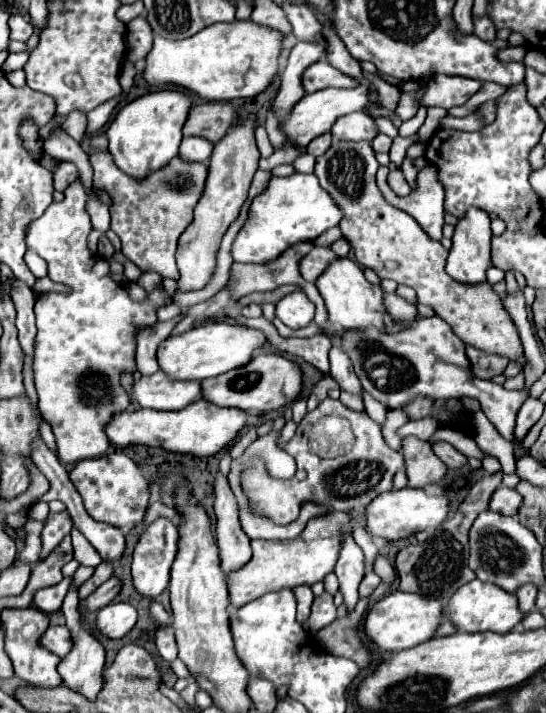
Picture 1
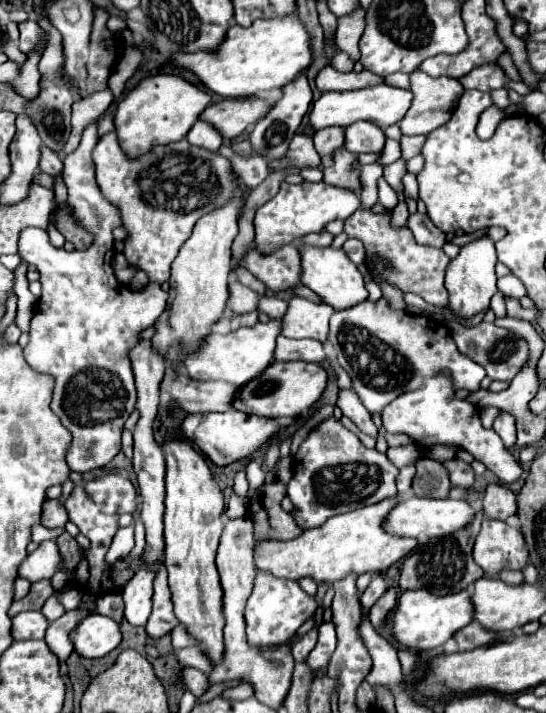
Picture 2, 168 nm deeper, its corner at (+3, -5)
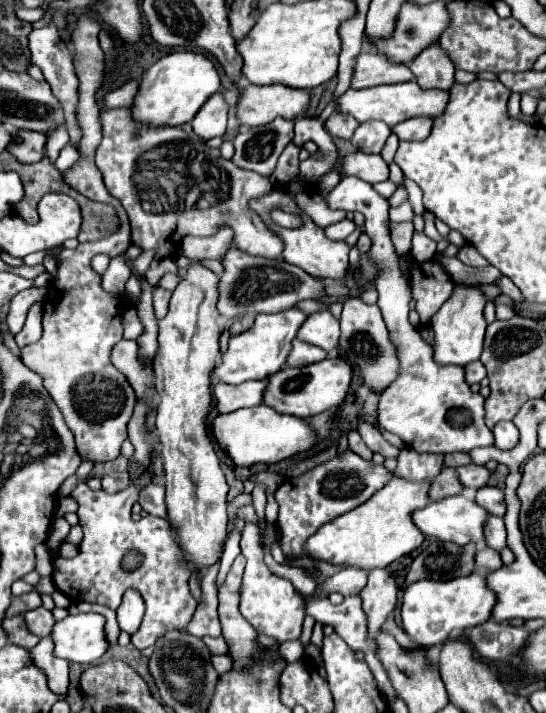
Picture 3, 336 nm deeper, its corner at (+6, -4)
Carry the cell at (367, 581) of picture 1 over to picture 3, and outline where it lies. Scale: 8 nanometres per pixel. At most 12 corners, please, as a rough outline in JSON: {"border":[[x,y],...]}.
{"border":[[381,568],[369,572],[361,600],[375,638],[397,604],[397,584]]}

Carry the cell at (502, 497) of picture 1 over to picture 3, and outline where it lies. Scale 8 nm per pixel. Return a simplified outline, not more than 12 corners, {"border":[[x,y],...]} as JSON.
{"border":[[497,486],[477,490],[477,504],[493,516],[505,514]]}

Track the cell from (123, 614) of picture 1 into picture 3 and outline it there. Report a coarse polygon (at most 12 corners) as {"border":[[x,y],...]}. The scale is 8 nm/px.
{"border":[[77,614],[53,626],[55,656],[95,664],[109,648],[105,618]]}

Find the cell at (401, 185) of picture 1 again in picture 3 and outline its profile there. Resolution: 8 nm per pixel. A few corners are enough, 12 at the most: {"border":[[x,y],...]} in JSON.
{"border":[[391,224],[391,242],[399,256],[411,248],[413,224]]}

